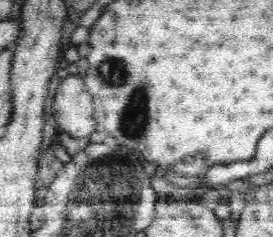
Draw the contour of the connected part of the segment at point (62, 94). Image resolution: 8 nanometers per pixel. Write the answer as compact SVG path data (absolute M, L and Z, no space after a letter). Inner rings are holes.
M66 76L61 80L53 98L53 115L59 124L59 130L80 139L89 137L99 129L94 118L94 100L82 77Z

